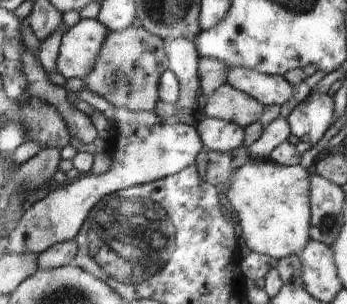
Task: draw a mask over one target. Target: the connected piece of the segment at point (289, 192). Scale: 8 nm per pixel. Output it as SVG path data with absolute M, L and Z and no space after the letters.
M255 160L249 161L243 164L240 168L235 168L231 171L230 177L222 181L223 191L225 192L231 207L237 211L237 217L239 217L239 222L241 224L242 237L245 239L247 247L251 249L252 252L257 252L260 254L267 254L271 257L277 258L287 258L291 254L299 255L303 251L304 247L308 245L311 239L311 179L310 171L303 169L300 165L297 166L284 166L269 160Z

